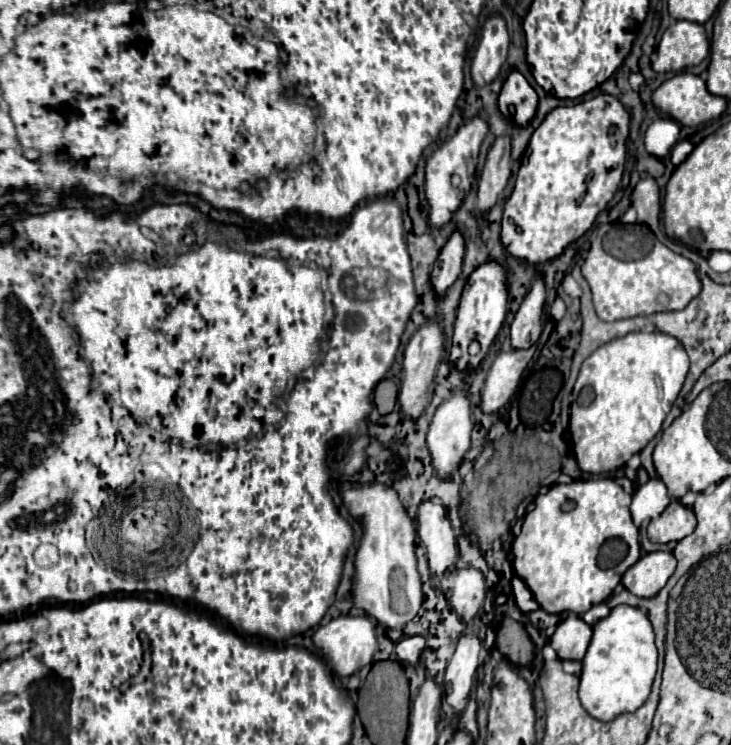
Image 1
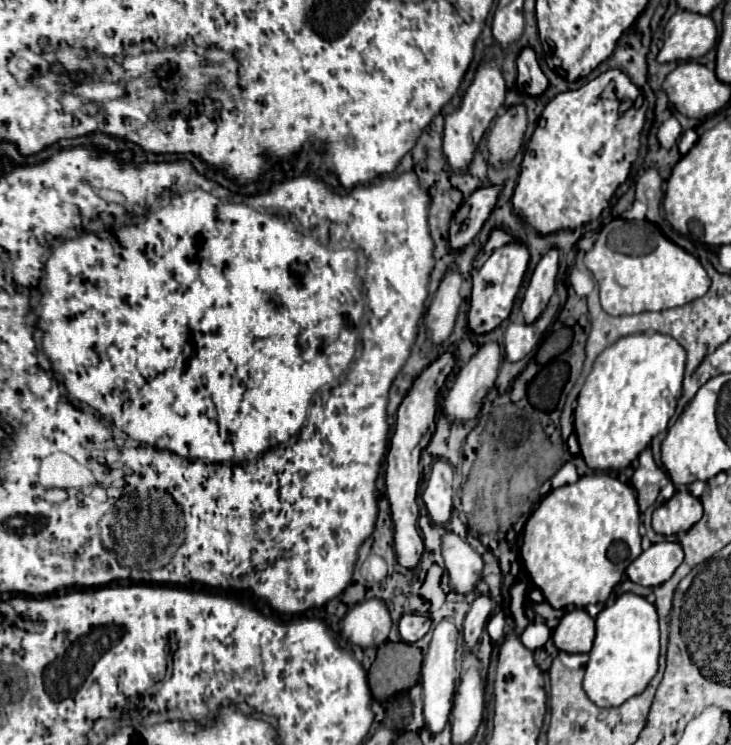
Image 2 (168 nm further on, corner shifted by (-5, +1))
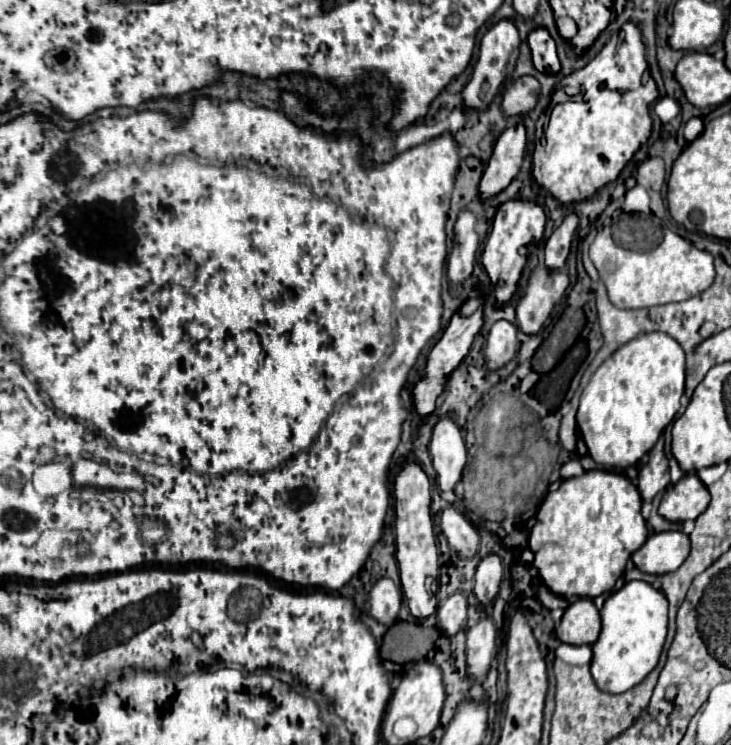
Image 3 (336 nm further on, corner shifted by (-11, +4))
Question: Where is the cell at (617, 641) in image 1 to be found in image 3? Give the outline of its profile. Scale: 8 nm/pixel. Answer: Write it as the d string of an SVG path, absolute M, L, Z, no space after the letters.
M627 582L601 608L601 634L593 648L591 676L601 692L623 694L657 666L667 636L667 598L647 582Z

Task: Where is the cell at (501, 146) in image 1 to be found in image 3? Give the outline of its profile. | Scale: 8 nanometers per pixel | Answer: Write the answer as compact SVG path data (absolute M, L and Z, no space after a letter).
M523 76L507 88L501 108L505 118L515 118L515 116L525 116L529 114L539 98L539 82L531 76Z

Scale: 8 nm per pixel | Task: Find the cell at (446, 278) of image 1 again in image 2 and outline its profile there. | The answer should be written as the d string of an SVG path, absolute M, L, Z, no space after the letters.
M483 185L477 191L471 193L467 201L461 203L457 213L451 219L451 229L449 229L449 241L453 251L459 251L467 247L473 237L481 231L485 219L493 211L497 203L497 195L503 189L503 185Z

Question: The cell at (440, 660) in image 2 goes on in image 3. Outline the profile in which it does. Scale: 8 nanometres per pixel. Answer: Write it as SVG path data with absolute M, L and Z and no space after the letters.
M457 592L449 596L439 608L437 608L437 628L443 636L453 638L457 632L465 630L467 622L467 596L463 592Z

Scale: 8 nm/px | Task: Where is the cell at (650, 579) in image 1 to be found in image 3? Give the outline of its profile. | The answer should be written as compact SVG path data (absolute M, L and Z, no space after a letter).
M659 532L633 554L633 562L641 572L663 576L675 572L689 556L689 536L683 532Z

